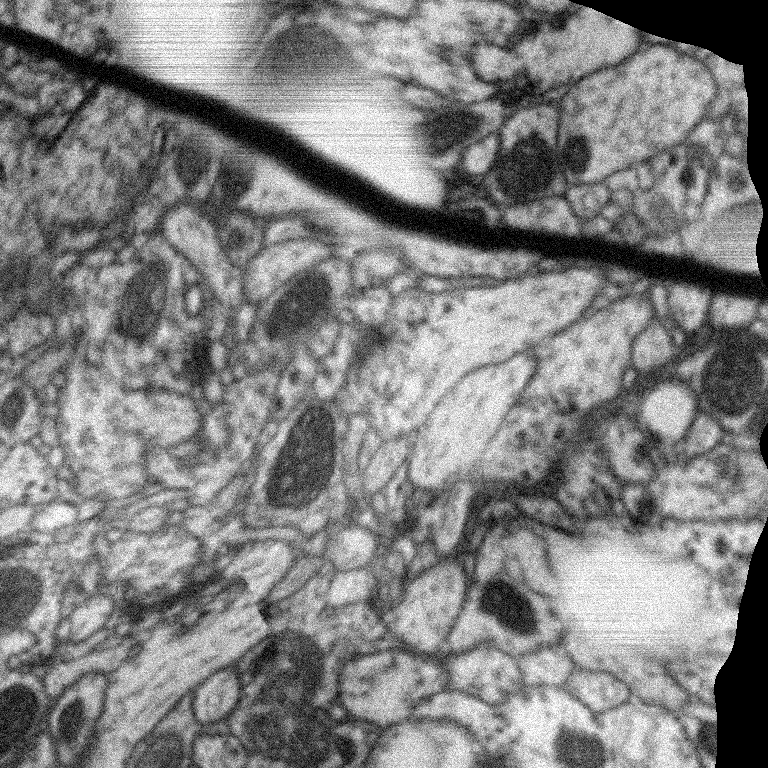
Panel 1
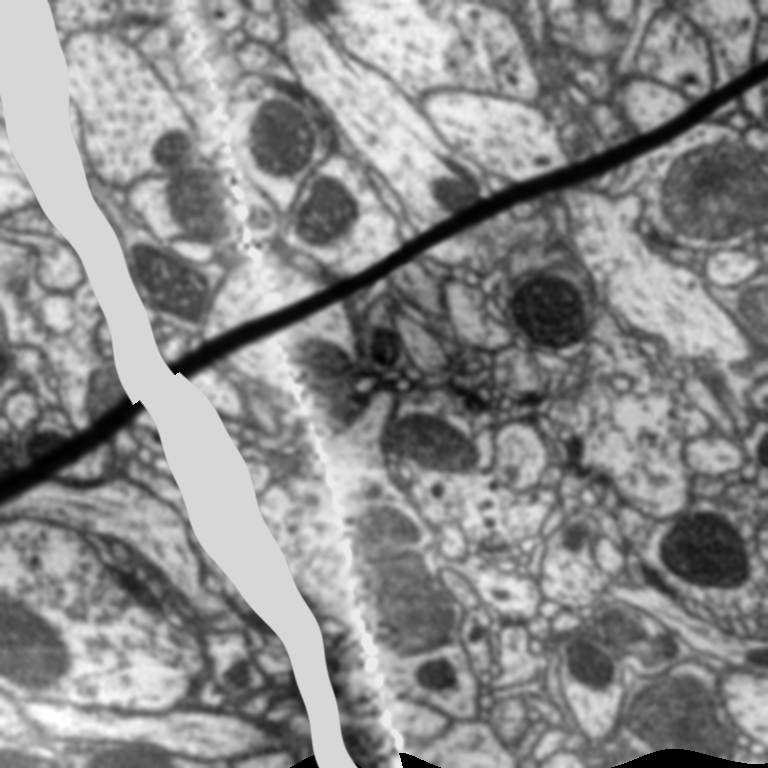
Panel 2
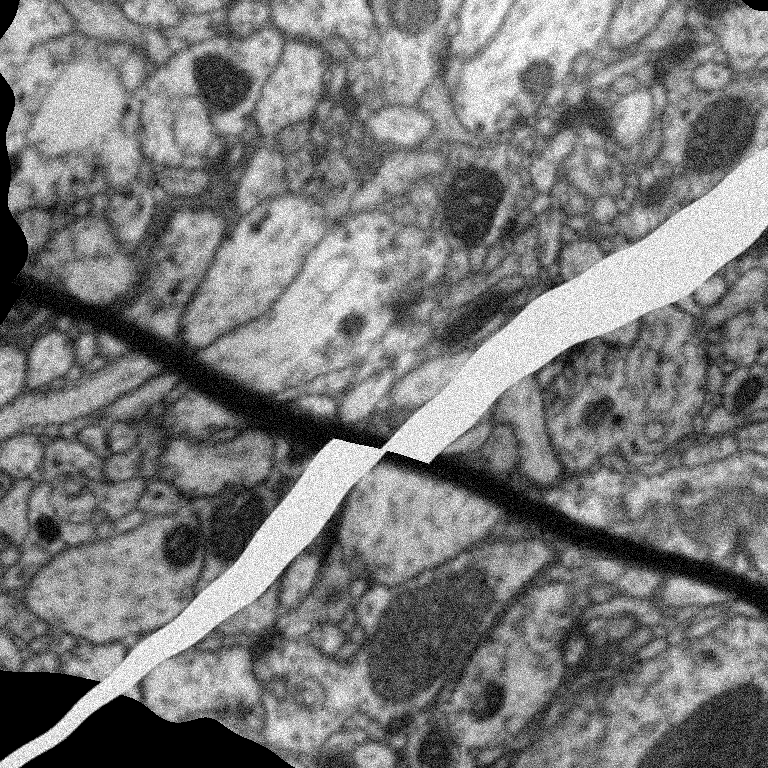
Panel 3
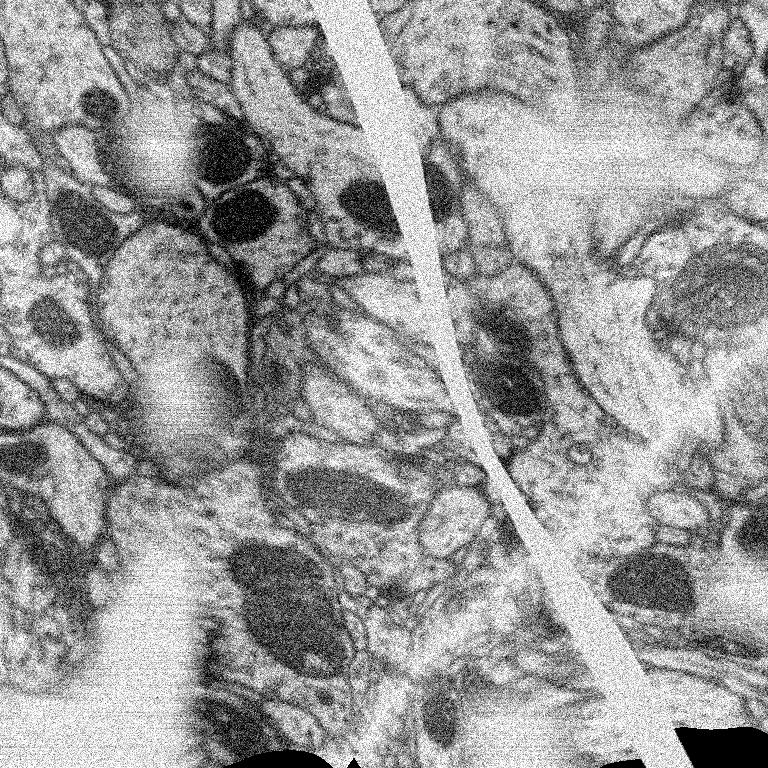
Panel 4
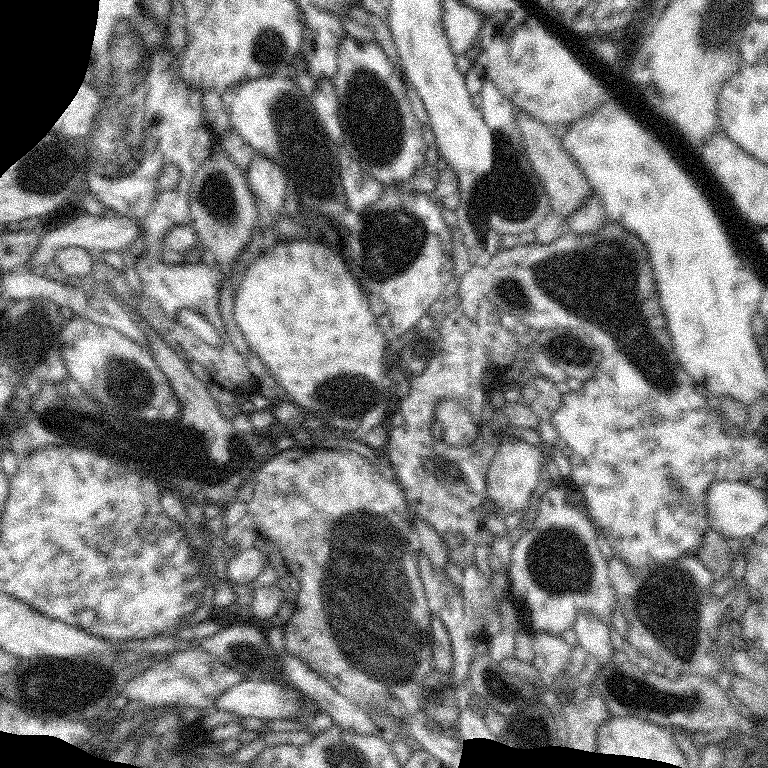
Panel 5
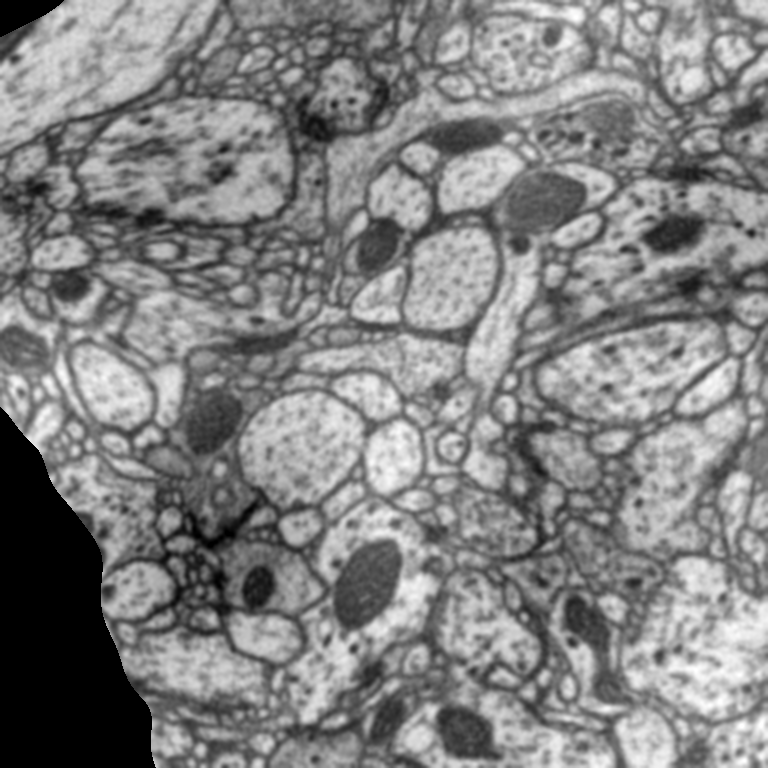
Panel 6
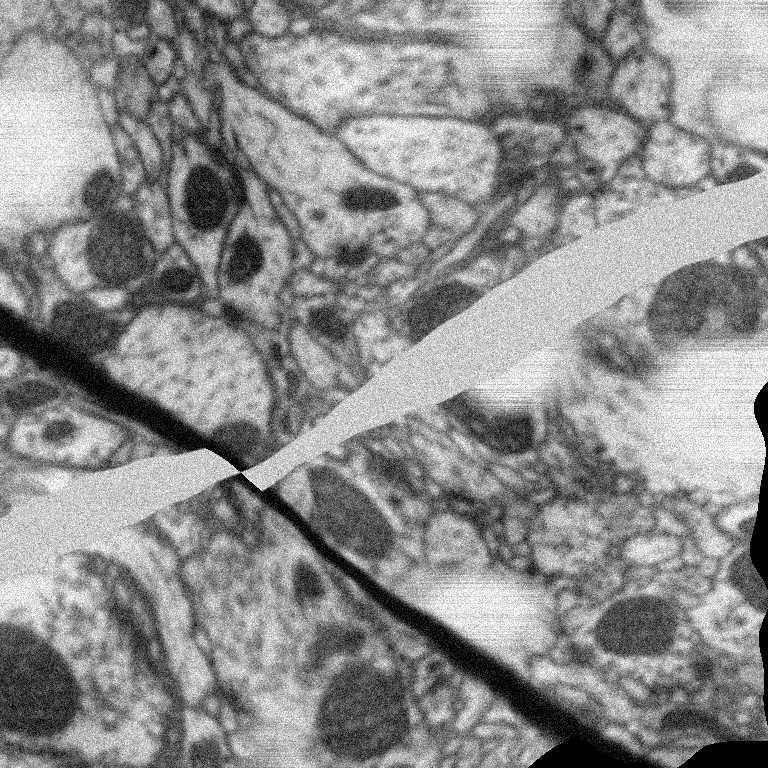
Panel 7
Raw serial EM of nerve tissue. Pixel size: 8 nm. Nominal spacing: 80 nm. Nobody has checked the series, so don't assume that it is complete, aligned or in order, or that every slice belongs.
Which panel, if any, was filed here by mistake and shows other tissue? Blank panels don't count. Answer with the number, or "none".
6

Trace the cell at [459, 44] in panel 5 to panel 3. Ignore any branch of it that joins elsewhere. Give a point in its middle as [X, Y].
[51, 356]

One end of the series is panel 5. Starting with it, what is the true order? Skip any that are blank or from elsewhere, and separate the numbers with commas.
5, 4, 2, 7, 1, 3

